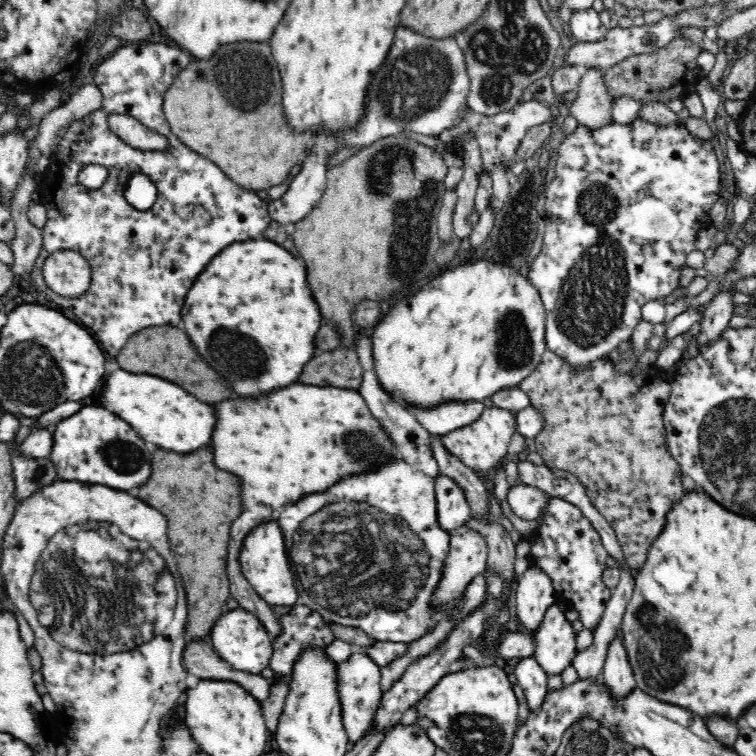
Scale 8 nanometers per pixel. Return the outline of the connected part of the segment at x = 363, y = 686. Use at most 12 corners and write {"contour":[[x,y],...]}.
{"contour":[[355,649],[338,663],[338,692],[350,746],[380,708],[380,667]]}

